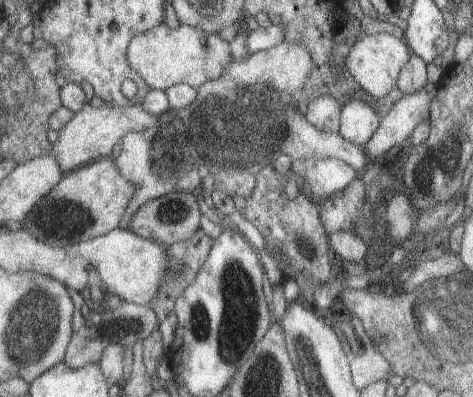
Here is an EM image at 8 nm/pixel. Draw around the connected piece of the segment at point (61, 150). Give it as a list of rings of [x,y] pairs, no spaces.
[[[142,104],[136,106],[128,106],[128,108],[120,108],[120,106],[86,106],[82,108],[60,132],[60,140],[54,144],[54,154],[62,166],[62,170],[66,174],[74,174],[78,172],[80,166],[90,164],[90,162],[102,162],[106,158],[112,156],[114,148],[120,144],[126,134],[130,132],[142,132],[148,130],[152,126],[156,126],[160,122],[158,114],[152,114],[150,110],[146,110]]]

